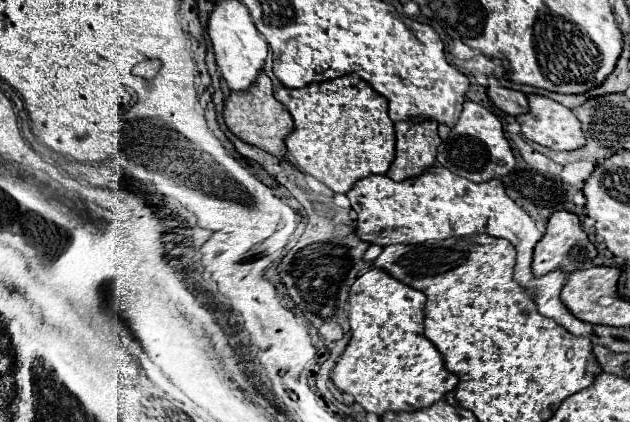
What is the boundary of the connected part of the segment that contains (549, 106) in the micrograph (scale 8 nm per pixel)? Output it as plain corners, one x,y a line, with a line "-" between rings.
528,96
530,112
518,116
526,140
554,152
576,150
586,144
584,132
572,110
546,96

